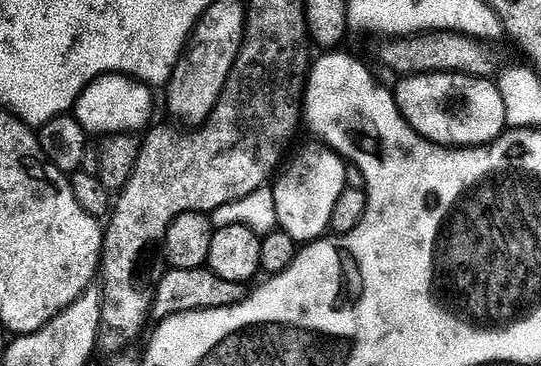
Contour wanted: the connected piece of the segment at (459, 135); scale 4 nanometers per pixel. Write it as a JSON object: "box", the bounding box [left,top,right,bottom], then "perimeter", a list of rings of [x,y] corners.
{"box":[393,73,507,147],"perimeter":[[[420,73],[403,76],[399,81],[402,82],[399,83],[398,89],[393,90],[393,94],[402,117],[421,137],[435,141],[437,145],[451,147],[488,145],[507,132],[506,104],[493,80],[485,77],[465,77],[462,73]]]}

